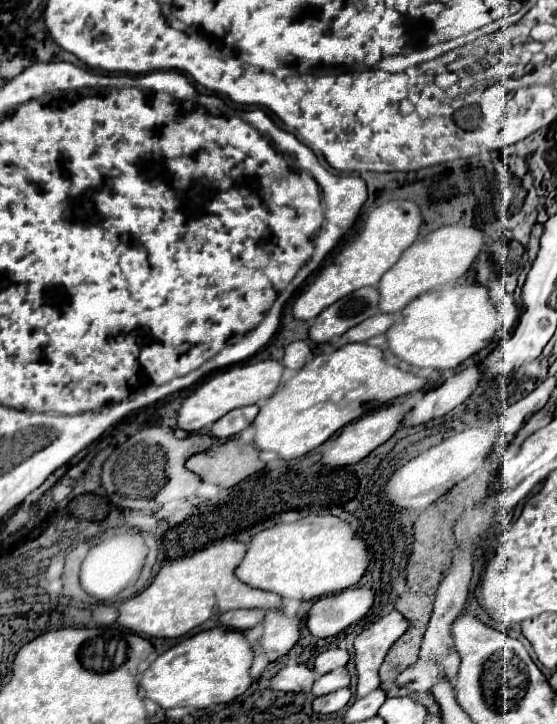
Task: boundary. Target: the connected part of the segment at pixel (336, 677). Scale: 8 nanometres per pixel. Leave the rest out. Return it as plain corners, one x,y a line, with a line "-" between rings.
332,670
332,672
320,676
320,678
314,682
312,694
314,694
314,696
322,696
322,694
326,694
326,690
332,690
332,692
334,692
334,690
338,690
338,688
348,686
348,682
350,682
350,674
348,674
346,670

